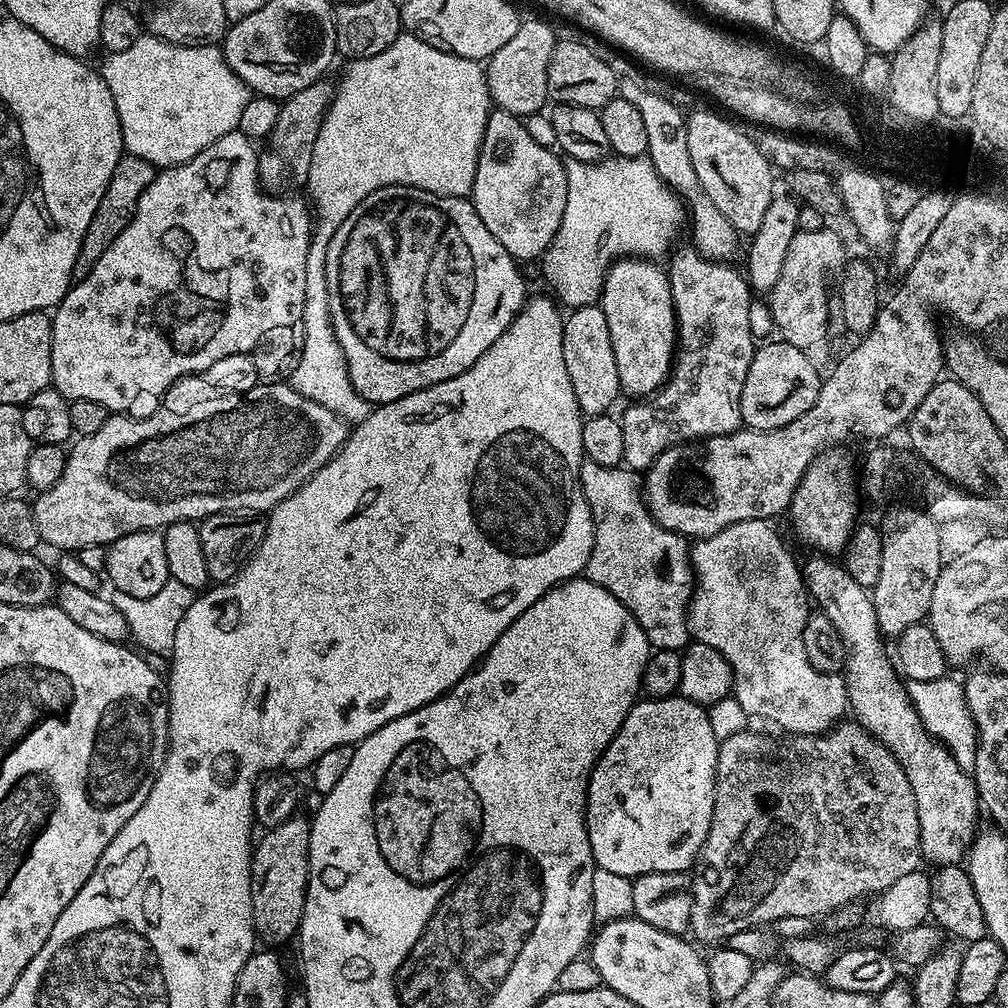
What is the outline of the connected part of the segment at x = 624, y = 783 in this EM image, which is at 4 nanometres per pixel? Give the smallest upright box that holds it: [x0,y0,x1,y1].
[584,694,720,878]

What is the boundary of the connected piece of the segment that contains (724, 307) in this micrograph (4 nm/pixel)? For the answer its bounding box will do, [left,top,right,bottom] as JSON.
[619,246,754,473]

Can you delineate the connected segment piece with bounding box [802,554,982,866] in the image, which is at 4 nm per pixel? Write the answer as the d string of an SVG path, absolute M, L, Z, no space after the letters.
M812 554L808 561L803 561L804 586L808 595L818 603L819 611L824 613L844 643L847 659L844 662L843 678L848 688L848 706L855 723L861 724L864 729L878 742L882 742L892 751L894 758L902 766L906 778L910 782L910 790L914 792L914 802L918 812L918 830L920 831L920 854L925 861L933 866L946 864L959 865L967 857L968 848L976 839L982 809L980 797L976 794L975 779L964 772L958 762L950 754L950 750L943 744L929 736L928 731L922 726L918 714L908 697L908 689L901 673L894 667L893 657L884 649L886 643L878 626L878 618L874 614L872 597L869 589L858 586L854 578L845 570L843 563L834 561L824 554Z

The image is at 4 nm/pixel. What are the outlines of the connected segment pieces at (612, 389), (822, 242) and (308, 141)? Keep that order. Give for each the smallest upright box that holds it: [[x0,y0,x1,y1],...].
[[562,303,621,417],[770,226,844,350],[258,78,334,194]]

